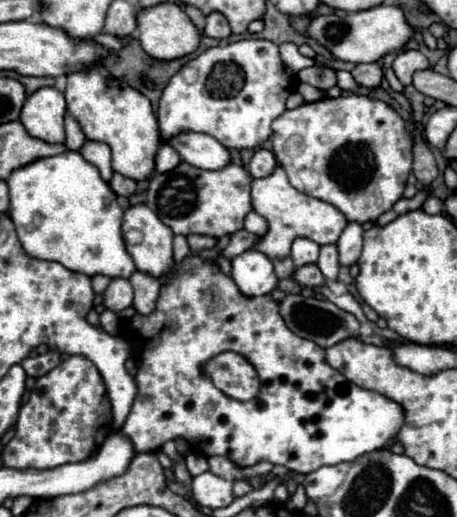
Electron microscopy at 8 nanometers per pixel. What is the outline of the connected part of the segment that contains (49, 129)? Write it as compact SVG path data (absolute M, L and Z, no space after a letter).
M39 88L25 100L19 120L33 138L51 144L65 144L63 116L65 116L63 94L57 88Z

